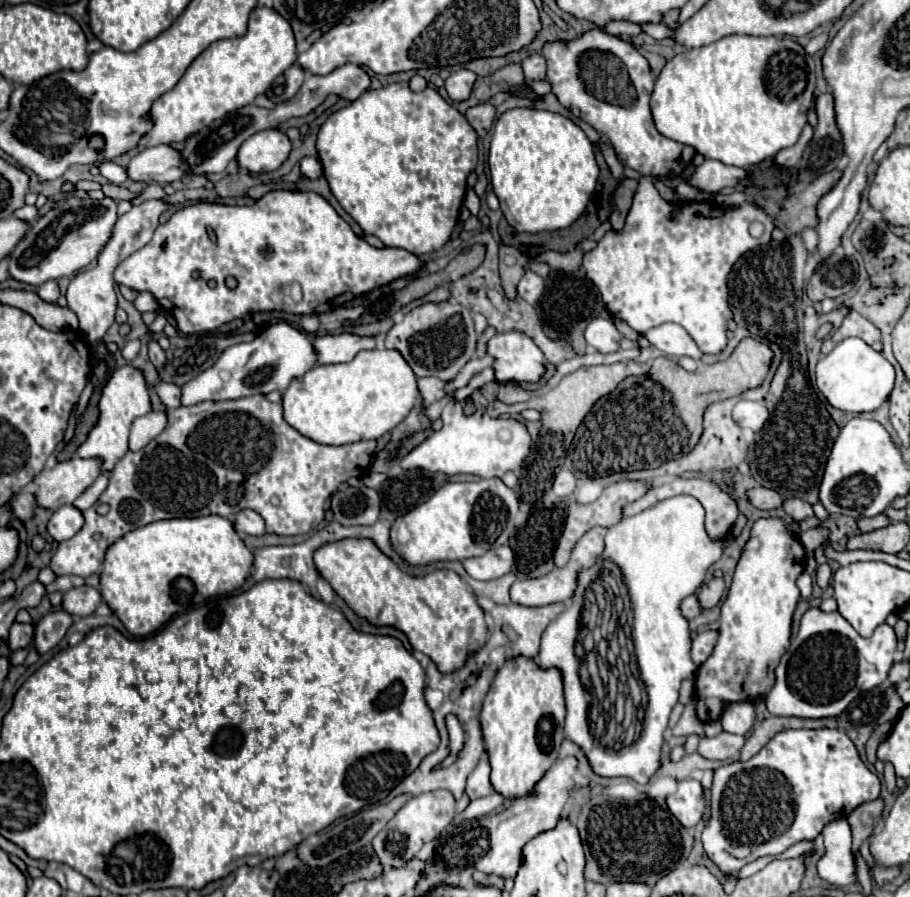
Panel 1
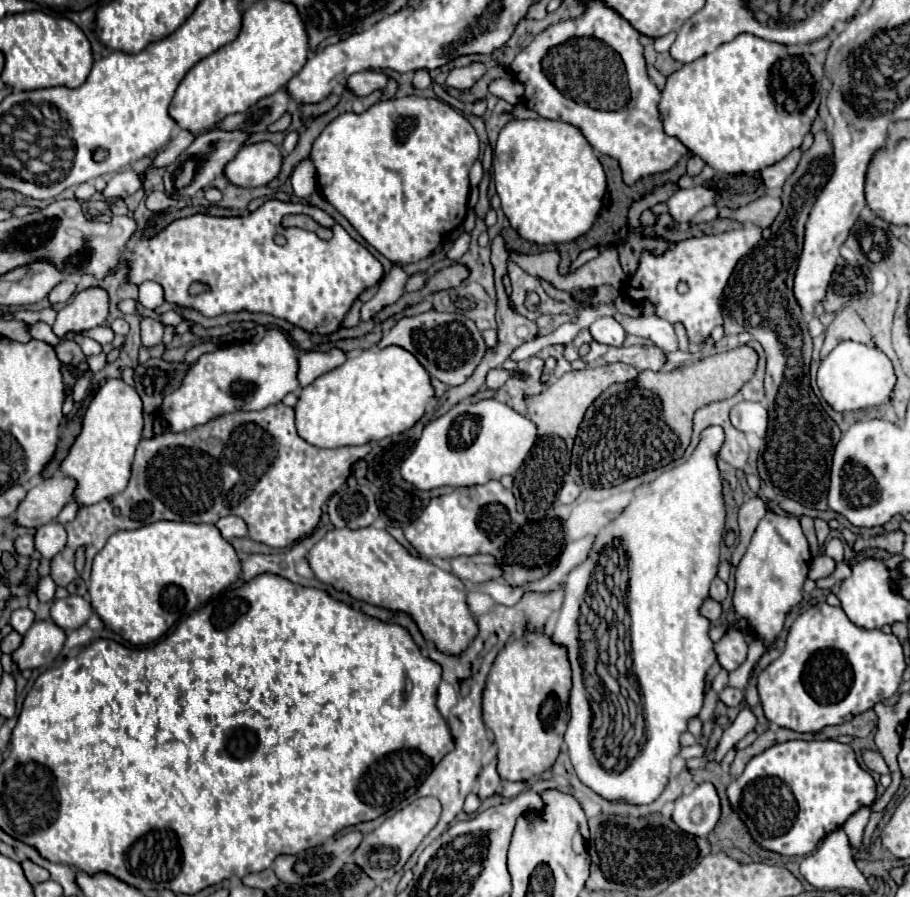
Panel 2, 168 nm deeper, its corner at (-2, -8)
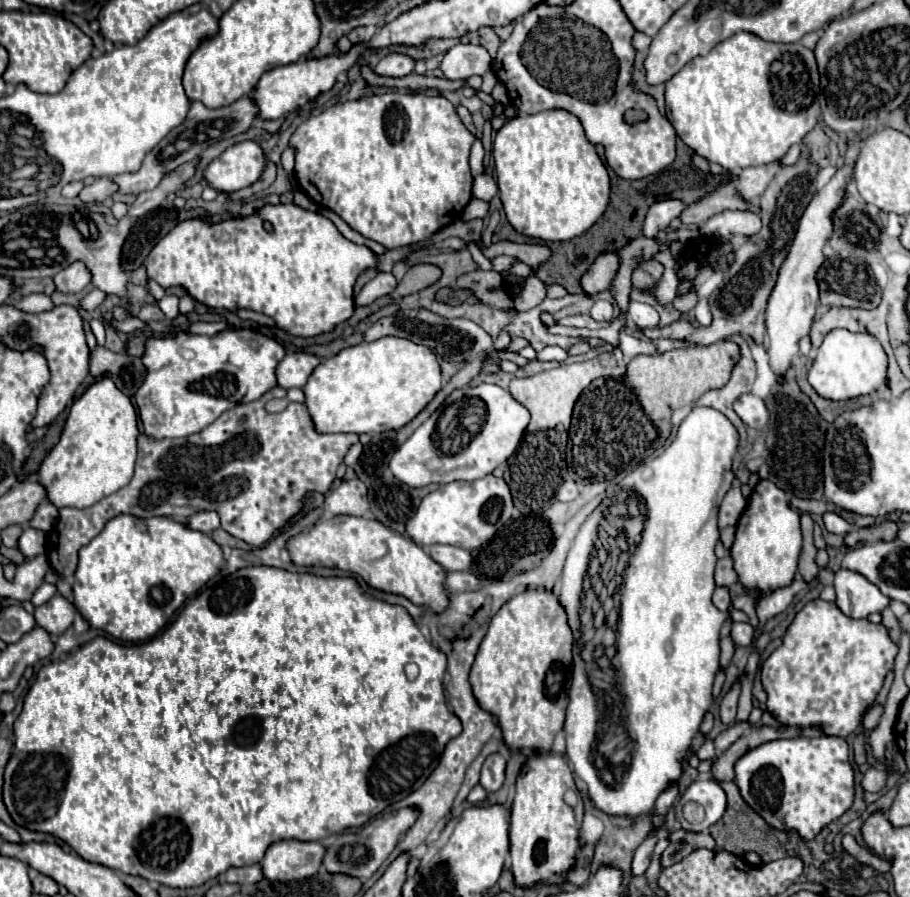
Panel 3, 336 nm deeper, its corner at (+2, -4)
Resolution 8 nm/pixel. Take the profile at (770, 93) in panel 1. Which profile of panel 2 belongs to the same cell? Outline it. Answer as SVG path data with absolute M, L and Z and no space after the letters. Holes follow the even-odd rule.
M740 34L668 76L658 104L664 132L678 138L714 170L726 174L760 172L788 156L810 132L812 120L818 114L822 74L822 66L806 46L786 46L752 34Z

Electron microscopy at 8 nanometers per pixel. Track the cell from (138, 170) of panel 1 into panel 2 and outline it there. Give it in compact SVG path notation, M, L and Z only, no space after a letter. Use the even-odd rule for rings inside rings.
M128 168L124 172L110 176L104 194L106 194L106 198L126 198L126 196L134 194L136 190L140 190L142 184L144 182L140 182L140 172Z

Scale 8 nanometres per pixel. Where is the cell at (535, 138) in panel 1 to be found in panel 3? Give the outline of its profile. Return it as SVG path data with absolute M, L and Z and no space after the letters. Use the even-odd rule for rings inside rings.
M544 110L532 116L516 116L506 122L494 138L494 162L498 174L498 188L508 222L516 232L540 240L560 242L584 234L606 210L610 200L610 176L586 140L580 120L566 110Z

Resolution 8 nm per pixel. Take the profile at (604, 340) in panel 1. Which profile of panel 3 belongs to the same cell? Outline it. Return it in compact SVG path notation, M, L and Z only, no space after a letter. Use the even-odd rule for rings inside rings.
M596 300L592 310L590 310L590 316L598 322L602 322L602 320L608 322L612 318L612 312L614 312L614 306L610 300Z

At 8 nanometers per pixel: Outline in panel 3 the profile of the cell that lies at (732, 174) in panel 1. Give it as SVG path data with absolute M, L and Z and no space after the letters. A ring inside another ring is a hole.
M660 200L660 202L652 204L646 214L646 220L642 224L642 236L656 238L656 234L660 230L668 228L670 220L676 218L684 208L686 208L686 204L682 204L680 200Z

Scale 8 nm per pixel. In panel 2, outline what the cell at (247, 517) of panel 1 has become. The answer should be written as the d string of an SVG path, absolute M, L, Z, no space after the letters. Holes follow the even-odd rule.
M224 516L224 518L218 520L216 526L218 526L218 530L222 532L222 536L226 540L248 536L248 526L244 526L244 520L236 518L236 516Z

